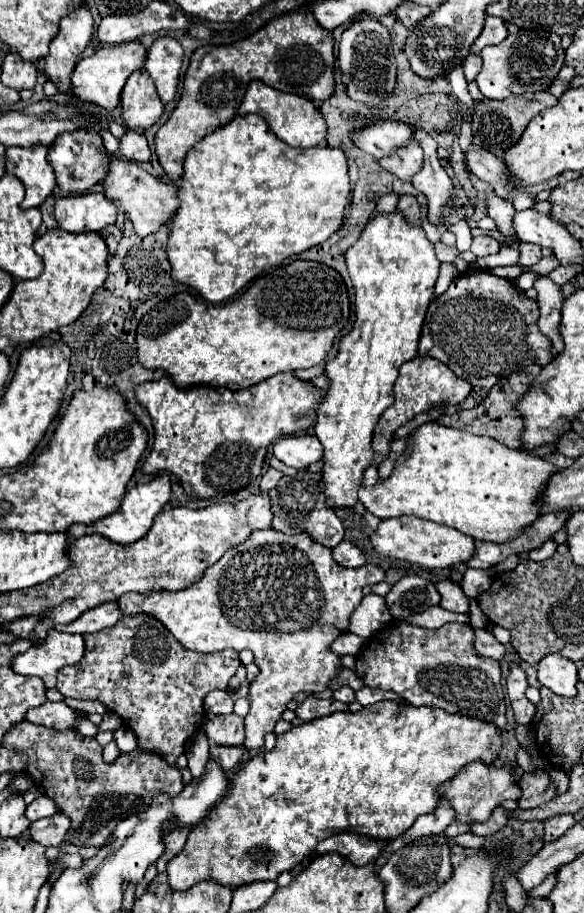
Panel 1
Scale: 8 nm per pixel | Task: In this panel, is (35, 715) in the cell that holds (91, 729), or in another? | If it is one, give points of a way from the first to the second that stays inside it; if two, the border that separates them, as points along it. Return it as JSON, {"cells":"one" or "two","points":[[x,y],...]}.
{"cells":"two","points":[[74,729],[74,723],[77,722],[77,716],[79,715],[79,713]]}

